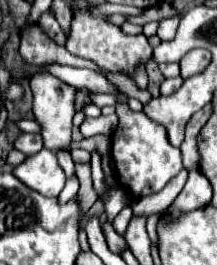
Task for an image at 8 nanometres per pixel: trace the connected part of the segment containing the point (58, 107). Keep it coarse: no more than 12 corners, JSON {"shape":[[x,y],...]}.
{"shape":[[31,77],[43,145],[71,151],[73,87]]}

